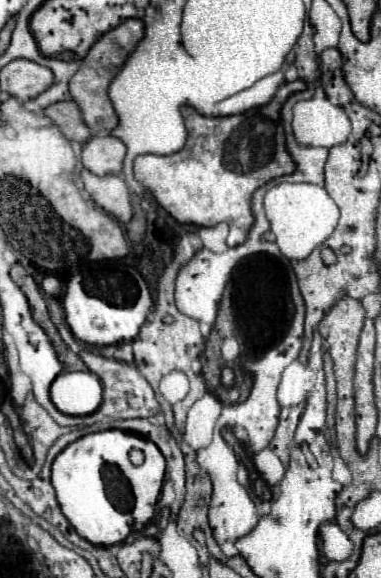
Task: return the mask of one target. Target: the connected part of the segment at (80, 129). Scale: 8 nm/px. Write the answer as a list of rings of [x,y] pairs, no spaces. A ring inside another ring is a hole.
[[[68,100],[68,102],[50,104],[44,108],[44,114],[62,130],[62,134],[68,140],[76,140],[76,142],[84,144],[90,138],[90,130],[82,122],[82,114],[80,114],[76,102]]]

